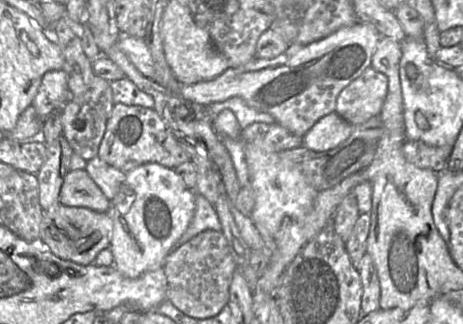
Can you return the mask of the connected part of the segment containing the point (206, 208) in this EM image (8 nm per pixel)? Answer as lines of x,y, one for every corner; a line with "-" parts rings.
195,192
194,216
186,231
175,244
175,248
180,247
205,230
221,231
222,226
213,205
201,194

